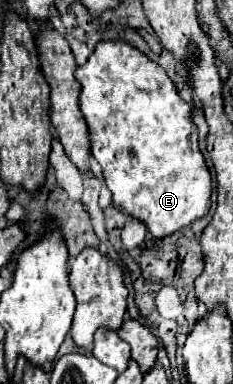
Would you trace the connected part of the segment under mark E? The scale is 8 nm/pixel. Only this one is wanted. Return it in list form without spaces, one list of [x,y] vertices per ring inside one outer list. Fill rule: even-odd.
[[[101,41],[95,51],[91,53],[91,57],[87,59],[85,65],[77,67],[75,71],[75,79],[81,83],[81,95],[79,95],[79,105],[81,105],[81,111],[83,111],[83,117],[89,125],[89,133],[91,133],[91,153],[93,157],[99,161],[101,169],[103,169],[103,177],[105,177],[105,183],[113,195],[113,205],[115,207],[121,207],[121,211],[137,217],[139,221],[143,221],[147,225],[147,229],[157,237],[165,237],[165,235],[171,235],[175,231],[179,231],[181,227],[185,225],[191,225],[195,219],[203,217],[211,205],[209,197],[211,197],[211,173],[209,173],[209,167],[205,163],[205,157],[203,153],[199,151],[199,145],[197,145],[197,127],[191,119],[191,105],[187,101],[183,101],[179,97],[179,91],[177,87],[173,85],[173,81],[169,79],[169,75],[165,73],[165,69],[157,63],[153,63],[151,59],[147,59],[147,55],[143,55],[135,45],[131,45],[129,41]]]

